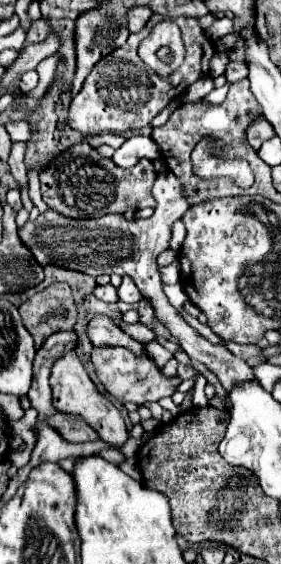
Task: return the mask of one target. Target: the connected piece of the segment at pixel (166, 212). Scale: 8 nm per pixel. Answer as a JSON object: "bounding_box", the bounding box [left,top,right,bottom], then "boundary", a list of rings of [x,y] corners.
{"bounding_box":[18,171,254,391],"boundary":[[[164,171],[158,175],[156,183],[154,183],[154,199],[158,201],[154,217],[150,219],[124,219],[122,215],[106,215],[106,217],[98,217],[98,219],[70,219],[64,217],[60,213],[54,213],[52,209],[40,213],[34,221],[26,221],[24,227],[18,229],[18,237],[24,243],[24,247],[28,247],[34,255],[34,259],[46,267],[46,265],[62,265],[64,269],[72,269],[72,271],[80,271],[92,277],[98,275],[128,275],[132,277],[132,281],[136,283],[136,287],[140,289],[140,293],[150,301],[158,321],[178,339],[180,347],[188,353],[190,359],[200,361],[202,365],[206,365],[222,383],[222,387],[226,391],[232,391],[236,383],[240,381],[254,381],[254,371],[252,367],[244,361],[234,357],[224,345],[214,345],[210,341],[206,341],[196,329],[192,329],[182,317],[180,313],[170,305],[168,297],[162,291],[162,279],[160,279],[160,271],[158,271],[158,263],[156,257],[168,249],[168,241],[170,241],[170,225],[182,217],[182,213],[186,213],[188,209],[188,201],[182,193],[180,181],[176,175]]]}

